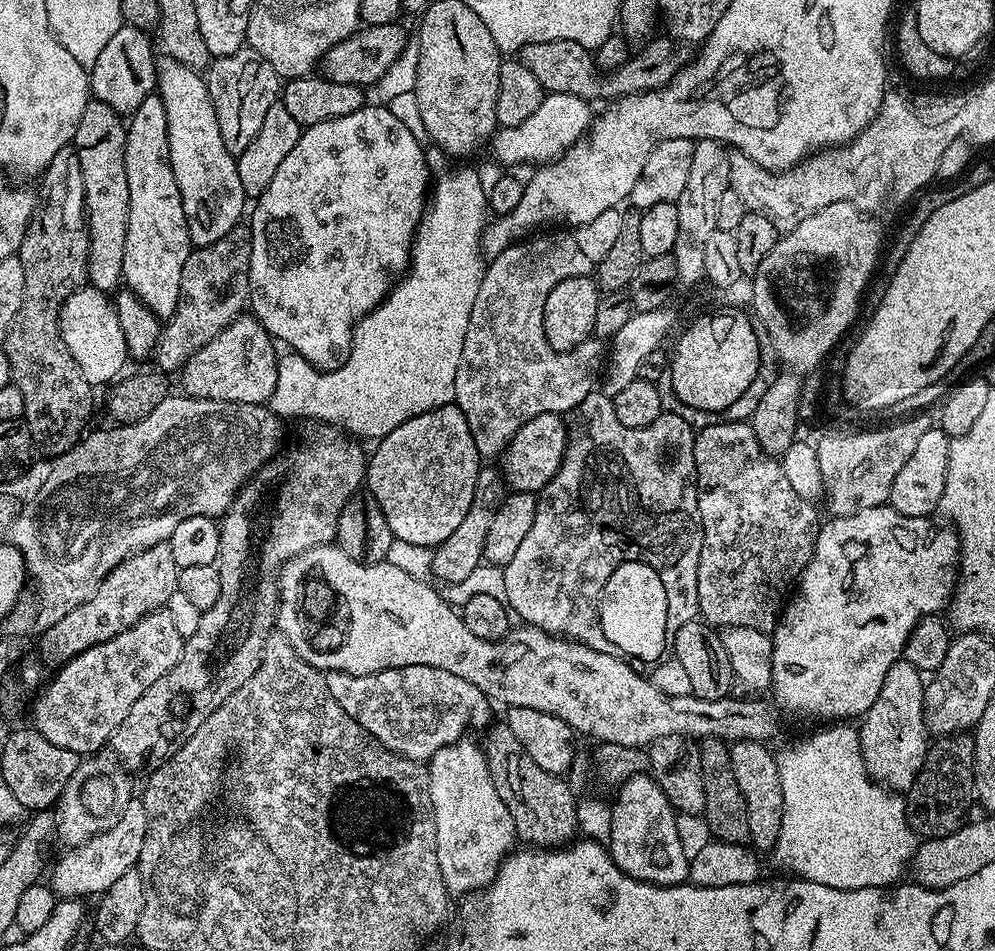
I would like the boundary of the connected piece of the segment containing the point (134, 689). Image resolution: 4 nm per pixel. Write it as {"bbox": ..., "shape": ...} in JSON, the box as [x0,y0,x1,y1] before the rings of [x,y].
{"bbox":[36,610,185,754],"shape":[[[161,610],[143,616],[137,624],[122,630],[122,634],[98,646],[90,646],[90,650],[57,667],[56,677],[48,685],[43,685],[44,693],[36,700],[36,731],[54,742],[54,746],[62,746],[77,754],[95,754],[101,751],[111,741],[118,726],[122,726],[126,714],[130,714],[130,706],[134,706],[134,702],[138,702],[138,698],[142,698],[142,694],[146,694],[146,690],[150,690],[158,678],[174,670],[184,649],[185,639],[174,624],[171,611]]]}

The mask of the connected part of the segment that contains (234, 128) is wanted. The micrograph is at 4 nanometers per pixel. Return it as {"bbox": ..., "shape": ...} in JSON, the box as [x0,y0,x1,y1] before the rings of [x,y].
{"bbox":[206,46,282,156],"shape":[[[245,46],[229,56],[215,57],[206,69],[206,79],[218,118],[218,130],[222,130],[222,142],[226,142],[226,150],[231,156],[240,156],[242,150],[254,142],[254,134],[258,134],[266,119],[266,110],[277,104],[282,78],[262,54]]]}

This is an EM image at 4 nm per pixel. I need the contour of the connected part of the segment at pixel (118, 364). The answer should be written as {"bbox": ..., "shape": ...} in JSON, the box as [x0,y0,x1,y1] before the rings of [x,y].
{"bbox":[60,286,129,386],"shape":[[[91,286],[74,290],[74,294],[66,298],[60,310],[60,337],[66,342],[66,350],[70,350],[74,362],[78,362],[82,378],[94,386],[111,385],[125,371],[124,363],[129,363],[126,338],[122,338],[115,303],[107,293]]]}

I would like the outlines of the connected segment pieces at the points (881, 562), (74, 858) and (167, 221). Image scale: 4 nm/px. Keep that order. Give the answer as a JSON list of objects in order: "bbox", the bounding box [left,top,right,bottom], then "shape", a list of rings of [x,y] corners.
[{"bbox":[770,506,960,722],"shape":[[[890,506],[867,508],[858,510],[849,516],[832,516],[820,525],[820,532],[816,536],[814,554],[810,562],[804,567],[800,575],[798,589],[800,593],[793,595],[787,601],[786,607],[778,617],[778,623],[770,636],[770,667],[772,669],[772,683],[770,692],[776,695],[776,700],[784,704],[788,712],[797,712],[800,716],[821,716],[824,722],[844,722],[847,716],[863,717],[864,711],[874,706],[874,698],[878,698],[878,690],[882,690],[882,682],[894,666],[894,662],[904,655],[904,647],[914,630],[914,626],[923,616],[934,616],[943,613],[952,599],[952,590],[956,587],[958,575],[958,561],[960,558],[960,538],[951,527],[935,528],[933,521],[927,516],[910,518],[898,514]]]},{"bbox":[50,799,148,898],"shape":[[[132,799],[112,823],[101,827],[87,840],[69,847],[67,849],[69,852],[53,866],[50,887],[57,897],[89,898],[88,896],[92,895],[95,897],[110,886],[114,886],[114,882],[118,882],[122,874],[133,871],[139,865],[142,842],[146,842],[148,829],[148,812],[144,809],[143,799]]]},{"bbox":[122,94,194,322],"shape":[[[159,94],[148,96],[146,102],[134,110],[126,127],[126,186],[130,186],[130,222],[126,230],[126,254],[122,254],[122,280],[127,291],[138,294],[138,298],[142,298],[142,302],[154,310],[160,321],[167,322],[176,313],[180,301],[182,266],[186,266],[186,258],[193,252],[194,245],[188,233],[178,182],[170,163],[166,108],[162,106]]]}]

